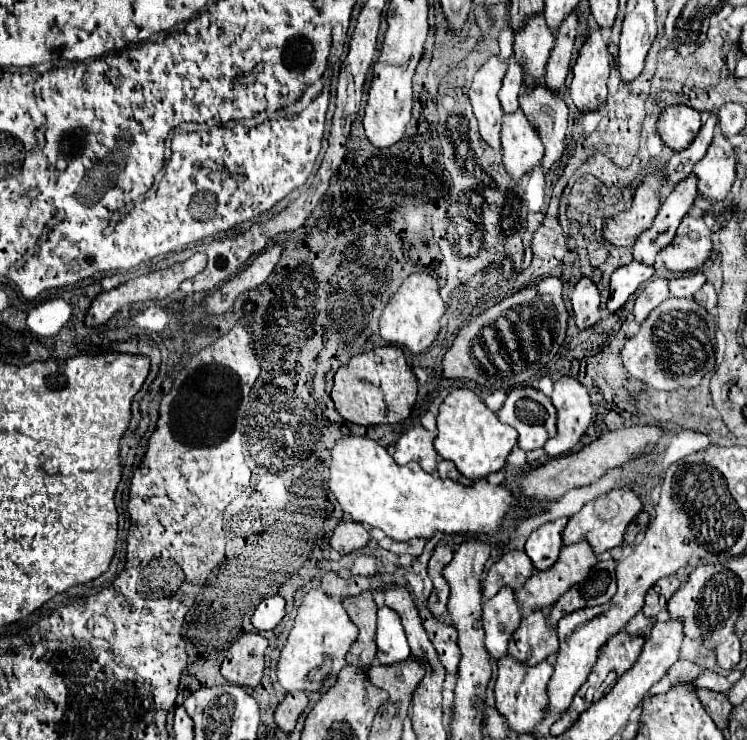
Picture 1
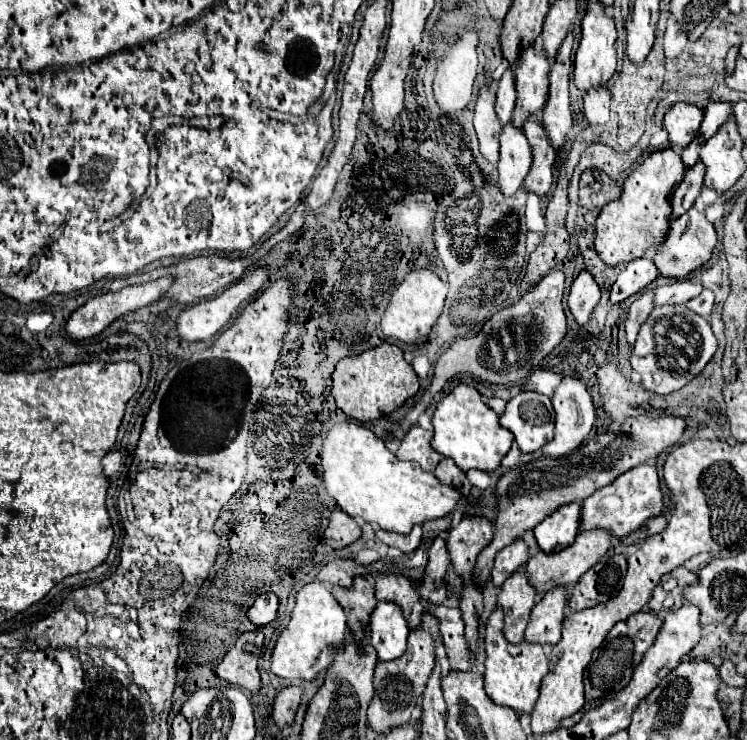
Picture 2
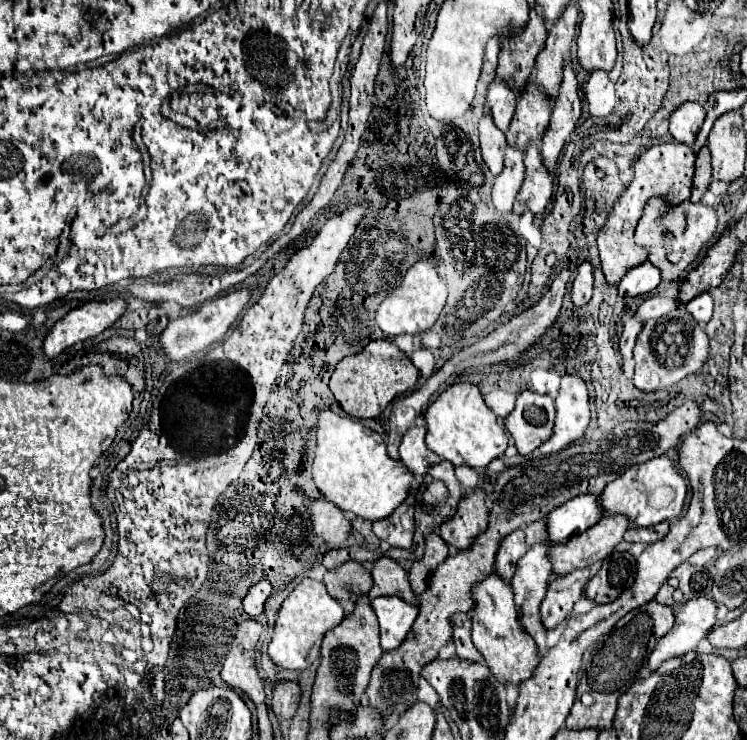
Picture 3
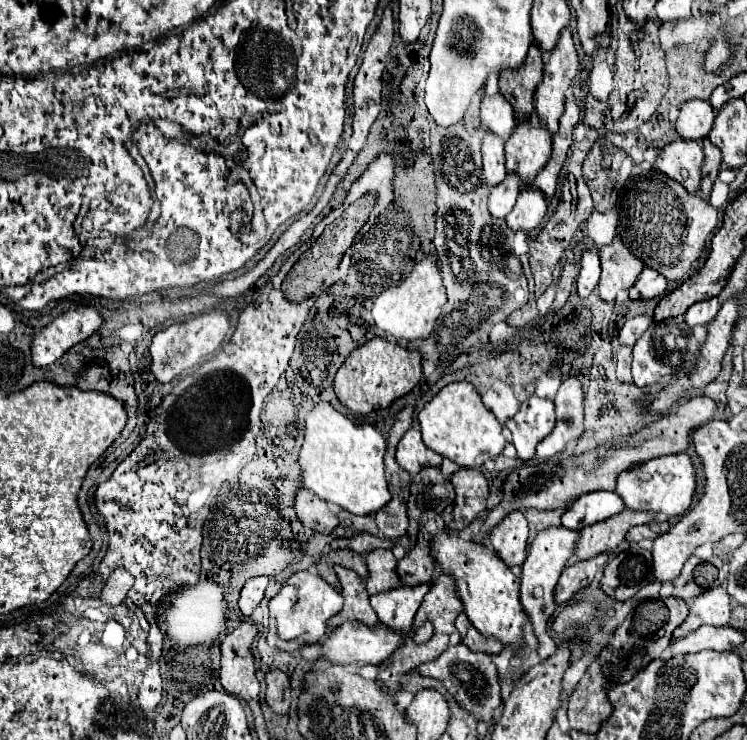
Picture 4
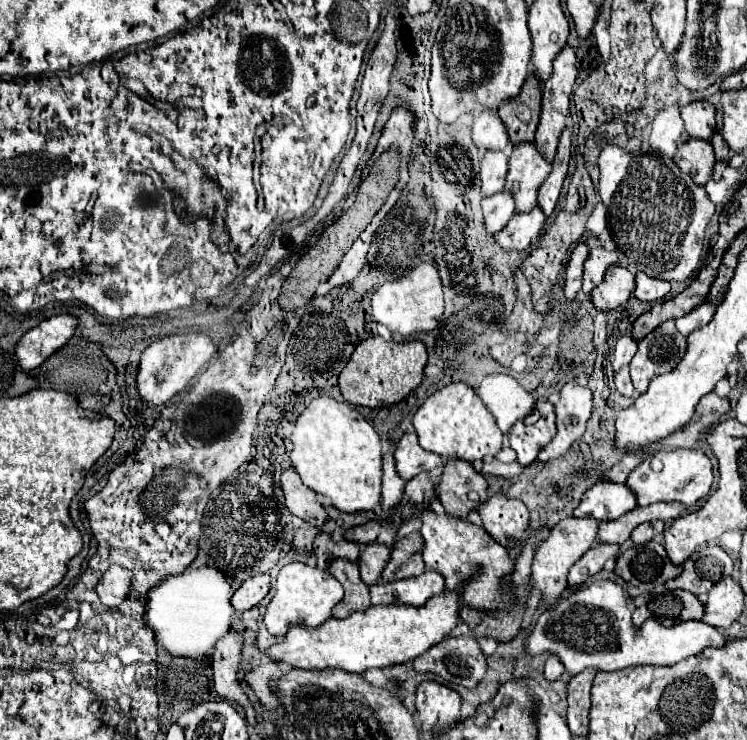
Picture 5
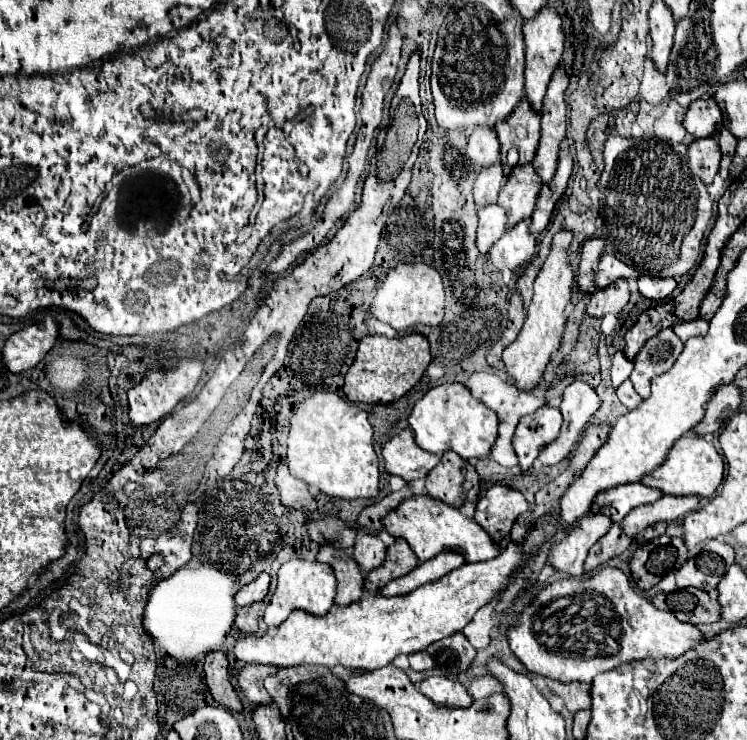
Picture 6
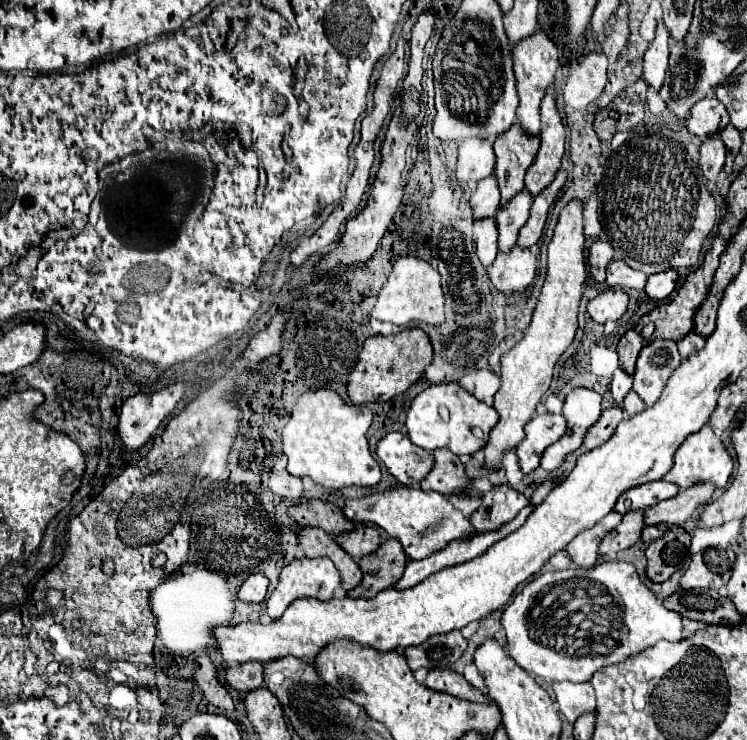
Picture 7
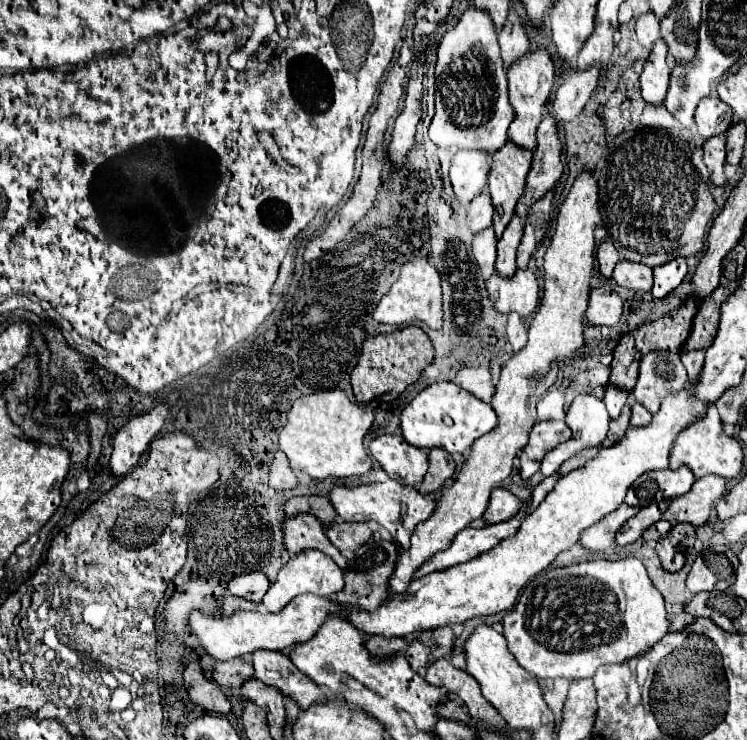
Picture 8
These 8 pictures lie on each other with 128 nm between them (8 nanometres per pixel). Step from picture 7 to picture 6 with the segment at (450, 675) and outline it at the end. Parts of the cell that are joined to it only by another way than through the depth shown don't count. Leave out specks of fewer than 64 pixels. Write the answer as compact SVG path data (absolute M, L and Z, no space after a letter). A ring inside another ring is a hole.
M432 676L426 678L420 684L420 692L428 696L436 706L448 706L448 708L468 708L472 704L472 698L468 696L466 688L460 682L442 678L442 676Z

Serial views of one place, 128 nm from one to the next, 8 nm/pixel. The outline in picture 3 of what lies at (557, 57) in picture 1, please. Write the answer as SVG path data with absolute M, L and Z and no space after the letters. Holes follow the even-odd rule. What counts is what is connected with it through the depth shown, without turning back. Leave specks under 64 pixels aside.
M566 64L558 96L554 98L550 124L542 136L544 166L548 166L550 172L556 168L556 160L558 160L562 148L564 148L566 140L570 138L572 130L576 128L580 112L582 112L582 102L580 102L580 94L578 94L578 82L576 82L572 66Z

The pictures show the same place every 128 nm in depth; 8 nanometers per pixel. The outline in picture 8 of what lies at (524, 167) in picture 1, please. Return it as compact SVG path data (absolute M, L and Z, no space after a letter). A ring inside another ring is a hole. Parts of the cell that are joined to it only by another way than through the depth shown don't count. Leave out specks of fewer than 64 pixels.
M484 228L484 230L474 234L472 252L474 252L474 258L476 258L484 278L492 276L492 272L496 270L494 268L494 260L496 260L496 236L494 236L492 228Z

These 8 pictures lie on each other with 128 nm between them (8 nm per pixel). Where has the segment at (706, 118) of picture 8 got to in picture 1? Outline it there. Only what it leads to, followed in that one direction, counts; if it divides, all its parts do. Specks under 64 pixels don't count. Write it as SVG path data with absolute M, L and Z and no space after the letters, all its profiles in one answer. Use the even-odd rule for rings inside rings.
M678 104L664 108L664 112L658 118L656 130L668 148L680 152L692 144L700 126L700 114L688 106Z

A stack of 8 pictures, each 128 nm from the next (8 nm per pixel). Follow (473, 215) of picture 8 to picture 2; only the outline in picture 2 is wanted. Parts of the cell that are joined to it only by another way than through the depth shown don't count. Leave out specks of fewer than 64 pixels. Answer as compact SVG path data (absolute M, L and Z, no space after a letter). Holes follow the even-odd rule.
M490 84L480 86L474 106L474 128L480 140L482 156L488 162L498 164L498 146L500 146L498 138L502 124L494 112L494 98L496 98L496 90Z

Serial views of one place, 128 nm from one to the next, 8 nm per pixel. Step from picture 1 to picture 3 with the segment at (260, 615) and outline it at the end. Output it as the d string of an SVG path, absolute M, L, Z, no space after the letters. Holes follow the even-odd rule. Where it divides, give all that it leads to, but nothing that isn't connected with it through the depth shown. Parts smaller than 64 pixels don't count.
M266 580L254 584L254 586L248 590L246 598L244 598L244 612L246 612L248 616L252 616L252 618L258 616L258 614L262 614L264 604L266 604L266 600L270 598L270 594L272 594L272 586L270 586Z

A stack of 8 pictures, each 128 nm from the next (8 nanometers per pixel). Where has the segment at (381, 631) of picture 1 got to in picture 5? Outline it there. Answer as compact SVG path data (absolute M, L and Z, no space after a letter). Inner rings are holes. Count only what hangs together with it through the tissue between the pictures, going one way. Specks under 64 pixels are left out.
M426 570L422 576L398 580L398 582L378 582L370 588L370 600L378 604L410 604L424 606L432 596L444 592L444 580L438 572Z

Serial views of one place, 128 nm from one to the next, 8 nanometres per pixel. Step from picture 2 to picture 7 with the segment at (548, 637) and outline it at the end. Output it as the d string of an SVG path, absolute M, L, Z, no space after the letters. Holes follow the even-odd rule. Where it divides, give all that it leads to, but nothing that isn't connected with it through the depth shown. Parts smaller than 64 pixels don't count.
M630 510L630 512L626 512L624 518L622 518L622 522L612 532L608 532L602 538L602 542L598 546L600 556L610 554L610 552L620 552L620 550L626 550L632 544L636 544L640 540L642 528L644 528L642 510Z

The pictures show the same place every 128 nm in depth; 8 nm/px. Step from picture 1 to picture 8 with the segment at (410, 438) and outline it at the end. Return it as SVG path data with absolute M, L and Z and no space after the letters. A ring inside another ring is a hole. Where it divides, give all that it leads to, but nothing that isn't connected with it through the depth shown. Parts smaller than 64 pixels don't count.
M384 434L384 436L378 436L370 442L370 452L372 456L380 462L382 470L396 482L400 484L410 484L410 486L416 486L420 484L420 480L424 478L426 470L428 470L428 452L426 450L420 450L420 448L414 448L410 446L402 434Z

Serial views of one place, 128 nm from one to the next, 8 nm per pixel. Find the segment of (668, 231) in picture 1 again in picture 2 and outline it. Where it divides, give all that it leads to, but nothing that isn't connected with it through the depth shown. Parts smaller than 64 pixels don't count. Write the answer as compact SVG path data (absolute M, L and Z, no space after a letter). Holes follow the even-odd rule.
M696 164L696 168L690 168L686 174L684 174L684 180L678 184L678 188L672 192L672 200L670 200L670 204L672 204L672 212L670 212L670 218L668 218L668 222L672 222L672 220L676 220L676 218L680 218L682 214L686 214L690 208L692 208L692 204L694 204L694 200L698 198L698 194L700 194L700 190L702 190L702 180L704 178L704 164Z

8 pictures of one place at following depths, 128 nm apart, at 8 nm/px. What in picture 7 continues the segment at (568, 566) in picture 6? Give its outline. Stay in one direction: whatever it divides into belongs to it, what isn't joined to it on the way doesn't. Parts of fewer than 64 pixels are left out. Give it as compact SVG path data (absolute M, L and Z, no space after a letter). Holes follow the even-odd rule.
M608 512L608 516L604 516L596 526L592 526L590 530L580 532L566 546L566 552L572 558L572 562L576 562L580 568L592 568L596 564L596 558L598 558L598 544L600 544L600 540L612 528L616 528L616 524L620 524L620 520L622 520L622 516L618 512Z

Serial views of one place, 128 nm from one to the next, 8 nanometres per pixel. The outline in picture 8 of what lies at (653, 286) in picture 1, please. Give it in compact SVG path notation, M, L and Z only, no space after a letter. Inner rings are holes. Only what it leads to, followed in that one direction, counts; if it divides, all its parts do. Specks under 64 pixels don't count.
M634 402L632 404L632 420L630 420L630 424L632 426L640 426L640 424L648 424L648 420L652 418L652 414L646 410L646 408L642 408L642 404L638 404L638 402Z

